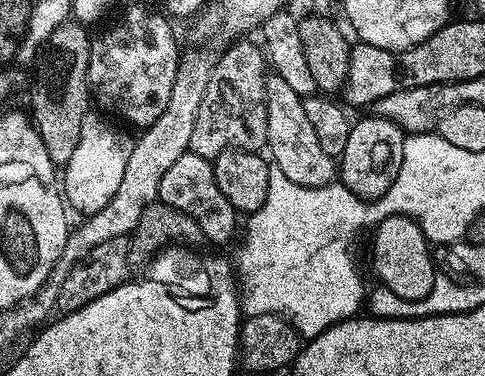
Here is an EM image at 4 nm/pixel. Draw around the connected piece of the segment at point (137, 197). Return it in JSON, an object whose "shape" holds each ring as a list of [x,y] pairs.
{"shape":[[[144,145],[148,147],[133,146],[130,153],[130,161],[126,161],[126,173],[122,173],[122,182],[118,185],[118,190],[114,192],[114,197],[103,209],[98,209],[98,213],[87,216],[83,221],[71,228],[68,232],[68,240],[62,249],[62,257],[58,257],[58,261],[52,270],[52,276],[36,291],[35,295],[28,302],[19,308],[20,319],[26,326],[32,327],[35,323],[43,324],[51,311],[57,310],[56,298],[58,297],[58,289],[62,289],[62,281],[66,281],[66,273],[70,273],[70,269],[74,265],[78,265],[78,261],[84,259],[86,253],[94,247],[100,245],[102,241],[112,239],[114,237],[128,237],[133,234],[138,225],[138,221],[142,221],[142,213],[152,203],[157,202],[160,194],[160,186],[162,185],[162,177],[166,173],[166,169],[170,169],[170,165],[174,165],[174,161],[178,161],[178,157],[182,157],[185,148],[180,145]]]}

